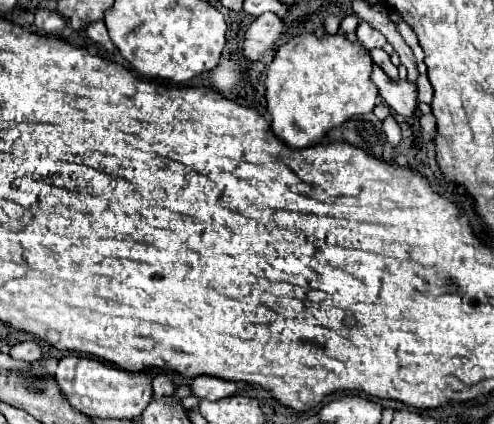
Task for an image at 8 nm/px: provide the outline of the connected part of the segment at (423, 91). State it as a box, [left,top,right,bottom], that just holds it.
[418,75,434,103]

